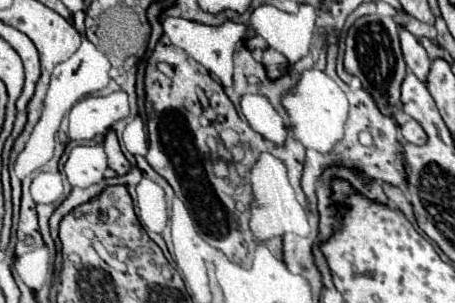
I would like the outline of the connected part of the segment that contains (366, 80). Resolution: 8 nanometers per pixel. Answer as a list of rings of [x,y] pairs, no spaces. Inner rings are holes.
[[[363,16],[355,20],[345,36],[345,58],[343,66],[349,74],[357,76],[369,96],[379,104],[379,110],[385,116],[395,116],[403,110],[401,102],[401,84],[407,74],[403,54],[399,48],[399,24],[389,16]]]

